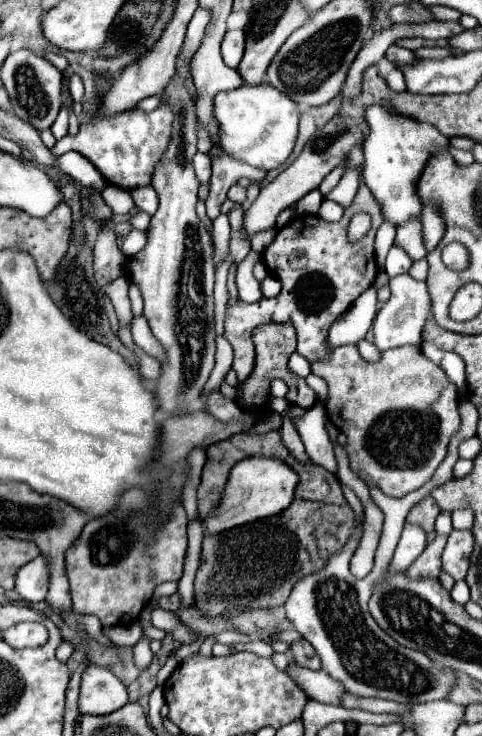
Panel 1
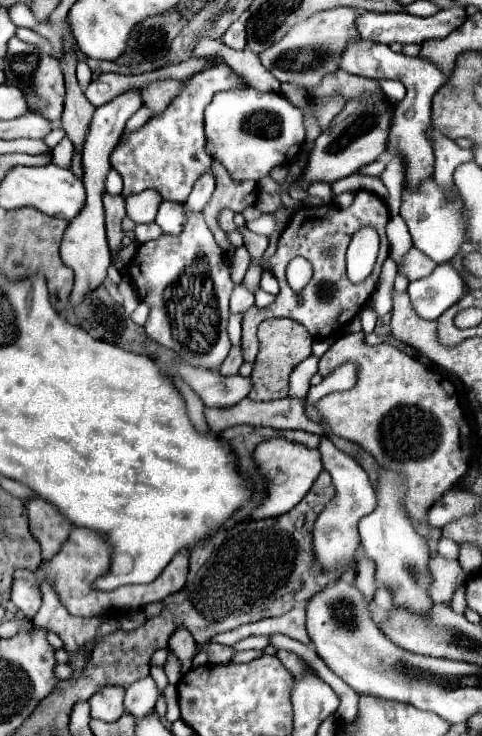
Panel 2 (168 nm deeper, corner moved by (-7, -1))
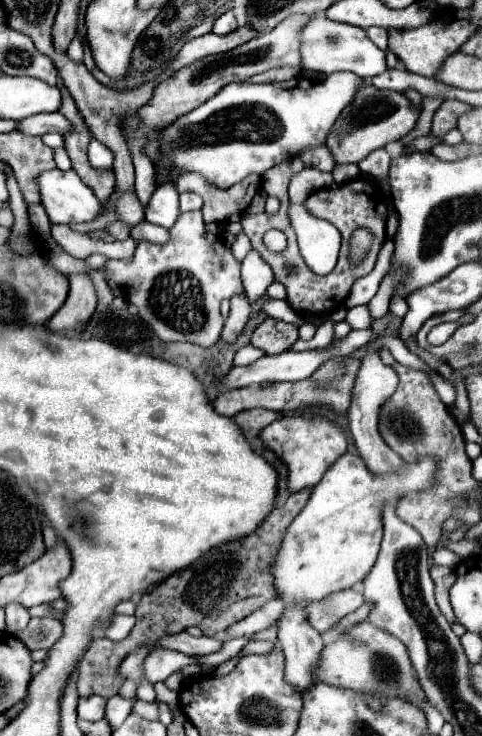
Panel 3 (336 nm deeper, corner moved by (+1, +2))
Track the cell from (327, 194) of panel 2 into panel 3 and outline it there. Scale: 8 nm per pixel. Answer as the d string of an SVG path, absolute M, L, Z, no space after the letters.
M310 148L308 152L304 150L300 154L302 162L306 168L316 168L320 172L332 172L334 170L334 160L330 158L326 148Z

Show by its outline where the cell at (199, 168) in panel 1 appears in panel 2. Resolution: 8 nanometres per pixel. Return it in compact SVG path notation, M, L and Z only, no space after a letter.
M208 171L196 181L196 185L194 185L194 189L192 189L192 193L186 201L188 211L200 213L208 205L210 197L212 197L212 191L214 191L214 175L212 175L212 171Z

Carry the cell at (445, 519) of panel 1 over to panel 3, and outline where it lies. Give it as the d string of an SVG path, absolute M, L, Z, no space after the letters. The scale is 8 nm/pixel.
M438 546L438 548L434 550L432 558L434 558L434 564L442 564L442 566L450 566L450 568L456 568L458 562L460 562L460 556L454 554L452 550L444 548L444 546Z

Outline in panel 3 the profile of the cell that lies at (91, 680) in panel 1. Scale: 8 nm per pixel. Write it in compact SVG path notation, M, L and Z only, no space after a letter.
M86 696L86 698L80 698L78 700L78 718L82 720L102 720L104 718L104 710L106 708L106 698L102 696Z

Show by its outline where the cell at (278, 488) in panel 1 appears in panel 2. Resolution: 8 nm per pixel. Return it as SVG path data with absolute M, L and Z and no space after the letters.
M272 437L268 441L262 441L254 451L254 459L262 475L266 475L268 479L268 497L252 513L252 519L268 519L268 517L278 517L288 513L292 507L296 507L304 499L304 495L312 489L314 481L318 479L322 471L318 449L308 449L302 443L284 441L284 437Z

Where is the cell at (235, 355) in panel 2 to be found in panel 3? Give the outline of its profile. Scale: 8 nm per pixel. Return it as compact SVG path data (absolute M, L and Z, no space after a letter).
M242 294L232 296L230 304L232 304L230 316L228 316L224 330L222 330L222 342L226 342L226 344L234 344L238 340L238 336L242 334L248 318L250 318L250 312L252 312L250 304L246 302L246 298Z

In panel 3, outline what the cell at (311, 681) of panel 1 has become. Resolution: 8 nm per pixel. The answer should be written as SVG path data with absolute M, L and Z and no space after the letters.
M252 640L242 648L242 656L246 654L268 654L274 650L274 642L266 642L266 640Z

